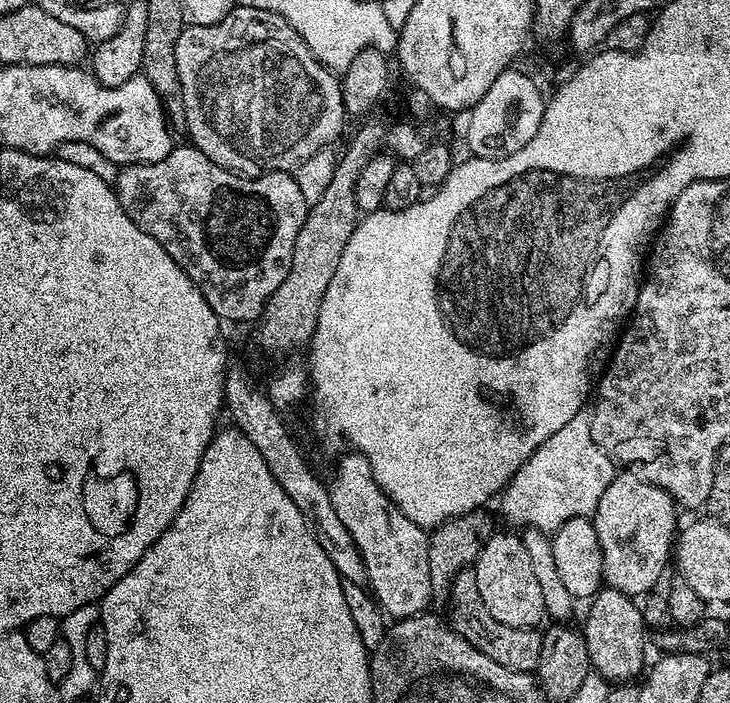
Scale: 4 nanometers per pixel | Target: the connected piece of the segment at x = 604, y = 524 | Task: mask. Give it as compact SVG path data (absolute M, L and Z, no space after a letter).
M632 470L616 474L598 500L596 512L590 517L594 530L598 534L598 546L602 546L603 583L609 588L633 590L632 588L652 588L664 576L664 567L669 567L674 552L674 541L678 536L676 528L676 501L658 486L646 482Z

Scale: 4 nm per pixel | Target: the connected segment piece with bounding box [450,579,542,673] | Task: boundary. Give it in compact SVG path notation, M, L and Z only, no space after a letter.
M454 580L451 581L451 584L453 583L451 628L462 638L466 638L466 642L470 642L470 646L474 646L474 650L482 650L482 654L486 654L486 658L494 658L494 662L498 662L510 670L535 673L538 658L542 654L541 633L536 628L506 626L502 622L498 622L488 613L479 596L471 591L464 592L463 582Z

